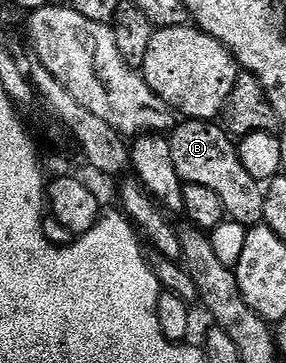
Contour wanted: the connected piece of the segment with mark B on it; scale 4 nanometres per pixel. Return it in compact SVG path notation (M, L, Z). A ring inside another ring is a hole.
M184 119L170 129L169 139L173 167L177 169L179 179L184 184L205 186L213 190L213 194L221 198L224 213L230 219L246 226L247 229L250 230L263 224L264 185L258 180L249 178L245 166L241 166L236 141L232 139L222 123Z

